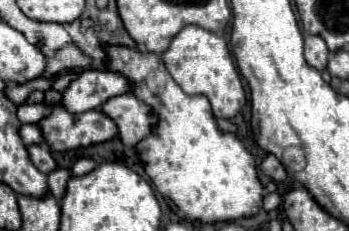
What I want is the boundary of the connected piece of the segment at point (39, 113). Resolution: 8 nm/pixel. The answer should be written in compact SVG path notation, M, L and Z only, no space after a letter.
M41 102L41 104L33 104L33 106L21 106L21 110L17 110L17 116L21 118L21 122L23 124L27 124L27 122L39 122L39 120L43 120L45 116L49 116L51 114L51 110L53 110L53 106L51 104L47 104L47 102Z

